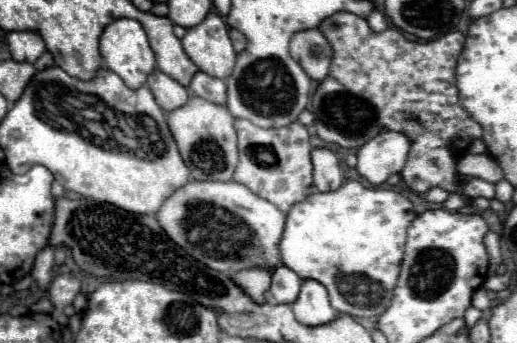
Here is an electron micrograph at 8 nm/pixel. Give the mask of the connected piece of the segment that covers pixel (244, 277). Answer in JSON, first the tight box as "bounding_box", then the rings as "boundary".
{"bounding_box":[234,268,270,302],"boundary":[[[250,268],[250,270],[242,270],[234,276],[234,282],[240,284],[250,296],[254,302],[266,302],[266,292],[270,288],[270,276],[268,272],[264,270],[256,270],[256,268]]]}

